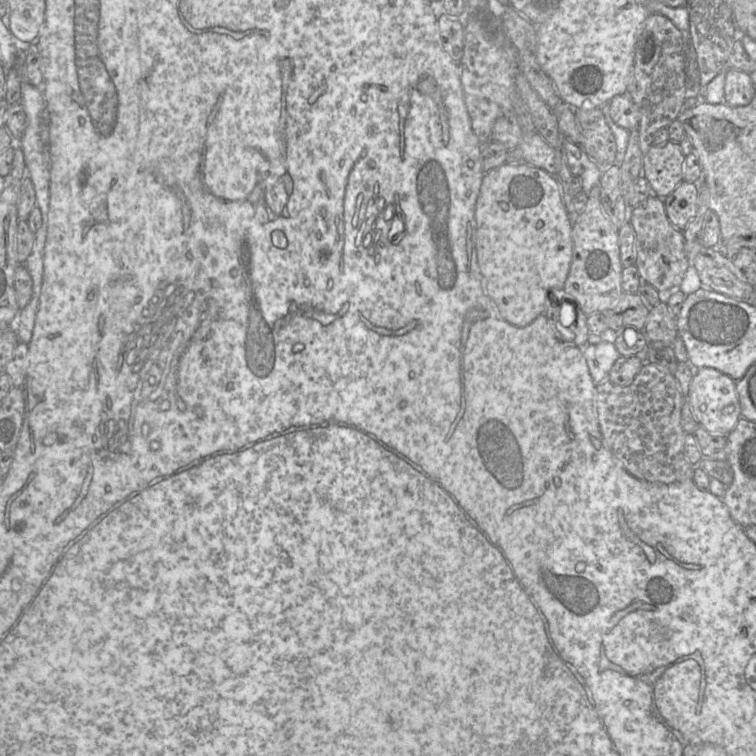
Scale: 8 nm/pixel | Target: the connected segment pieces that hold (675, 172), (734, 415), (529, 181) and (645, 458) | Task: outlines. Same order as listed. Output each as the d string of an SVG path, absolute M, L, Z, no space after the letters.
M670 140L663 145L652 145L643 156L643 175L658 197L667 197L683 181L684 161L679 143Z
M710 367L694 368L687 401L699 426L713 435L727 436L741 418L736 381Z
M504 163L484 174L475 210L475 248L487 294L509 324L525 327L547 308L552 292L564 292L572 258L572 221L556 177L528 163Z
M644 362L630 385L619 386L605 380L595 386L595 411L604 445L629 475L657 485L692 481L694 466L684 454L686 433L681 426L684 400L675 377L669 371L649 362Z

